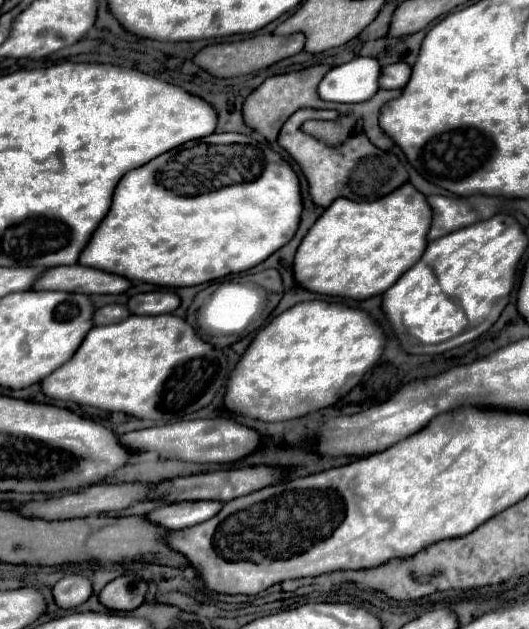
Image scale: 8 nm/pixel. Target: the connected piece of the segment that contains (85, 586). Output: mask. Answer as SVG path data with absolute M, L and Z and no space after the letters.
M83 574L63 576L53 586L53 598L55 598L57 606L61 606L61 608L75 608L75 606L83 604L91 594L93 594L91 580Z

